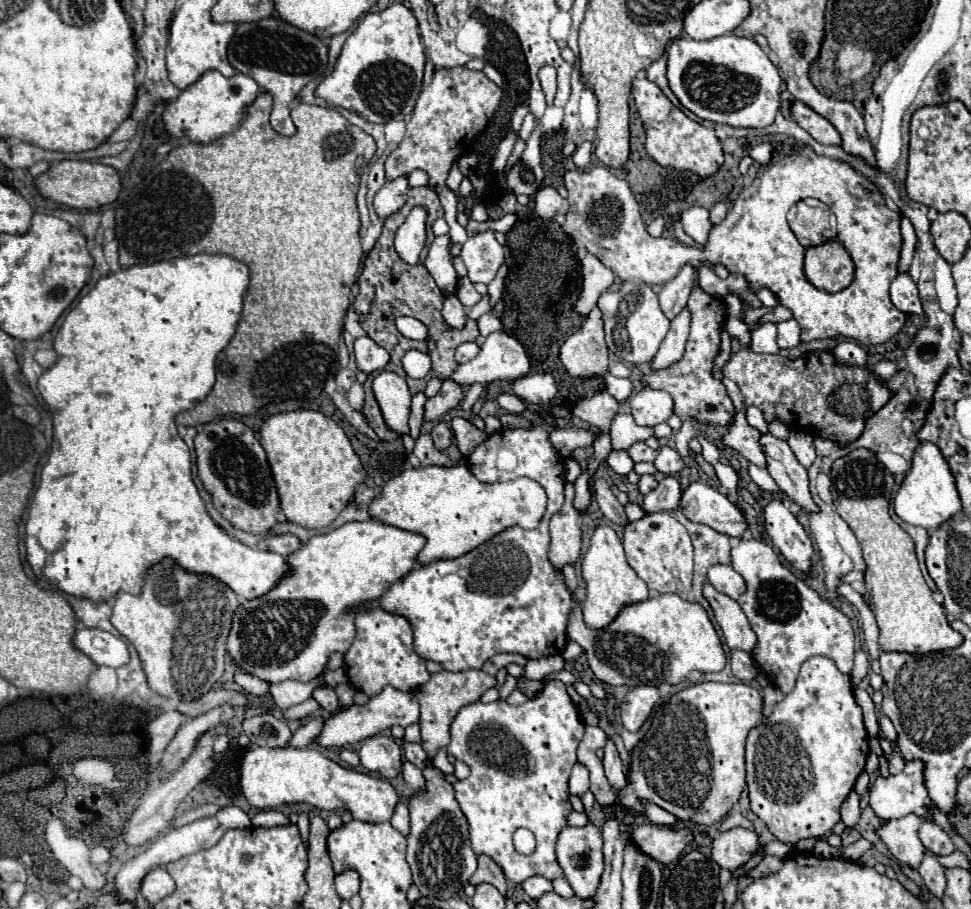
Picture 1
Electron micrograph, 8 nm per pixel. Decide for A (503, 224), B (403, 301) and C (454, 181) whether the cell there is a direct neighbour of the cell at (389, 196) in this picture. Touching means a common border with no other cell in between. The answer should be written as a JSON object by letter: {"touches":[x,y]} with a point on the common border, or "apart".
{"A":"apart","B":{"touches":[400,207]},"C":"apart"}

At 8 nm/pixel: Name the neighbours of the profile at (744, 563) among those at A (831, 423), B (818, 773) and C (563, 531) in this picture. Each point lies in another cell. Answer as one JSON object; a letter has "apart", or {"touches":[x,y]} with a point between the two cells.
{"A":"apart","B":{"touches":[810,657]},"C":"apart"}

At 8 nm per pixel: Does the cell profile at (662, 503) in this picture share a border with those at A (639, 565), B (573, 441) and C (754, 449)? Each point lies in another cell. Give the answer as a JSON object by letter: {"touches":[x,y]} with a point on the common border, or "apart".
{"A":{"touches":[658,511]},"B":"apart","C":"apart"}

